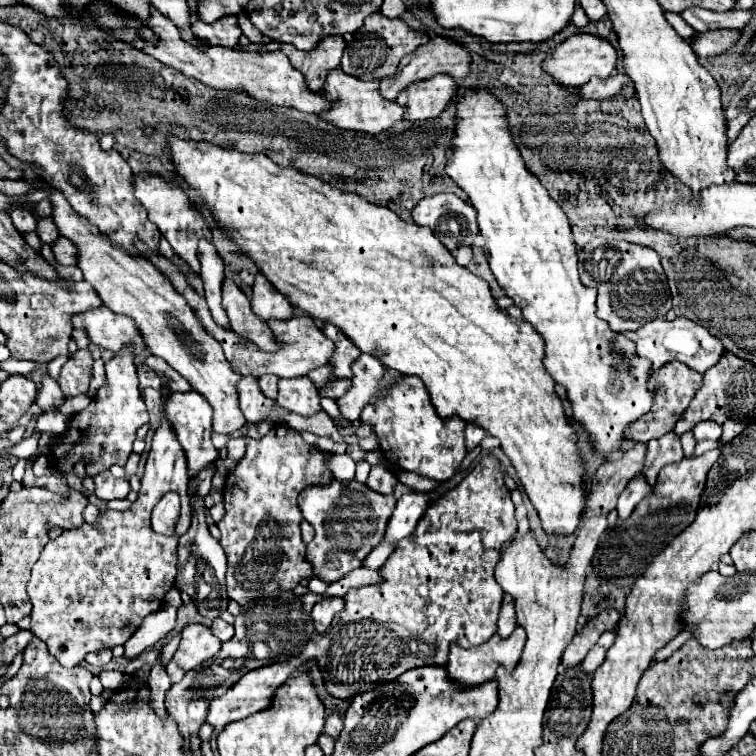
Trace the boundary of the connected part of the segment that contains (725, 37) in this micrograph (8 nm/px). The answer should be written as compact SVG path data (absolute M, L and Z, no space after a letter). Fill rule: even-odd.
M718 29L718 31L708 31L708 33L694 33L694 37L688 39L688 43L696 51L696 55L712 57L712 55L724 53L738 37L740 37L740 31Z

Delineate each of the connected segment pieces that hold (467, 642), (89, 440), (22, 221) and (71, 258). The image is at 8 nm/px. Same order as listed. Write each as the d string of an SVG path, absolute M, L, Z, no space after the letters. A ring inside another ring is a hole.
M488 455L482 465L472 469L460 485L444 493L438 501L432 501L426 515L418 521L414 533L404 541L396 543L394 553L378 569L382 575L380 585L366 585L360 589L350 589L344 595L346 607L338 613L328 631L312 635L306 645L308 655L298 655L285 661L277 661L266 667L248 671L238 683L234 683L226 695L216 697L210 703L210 713L206 723L216 731L226 727L232 721L246 719L248 715L262 711L270 705L276 687L280 687L288 675L288 667L300 667L308 659L316 659L322 667L322 675L328 687L328 693L334 697L354 697L356 691L364 691L364 683L374 683L378 679L396 679L406 669L422 665L446 665L450 643L456 641L460 647L468 649L488 641L498 629L498 615L502 607L504 591L494 579L494 567L500 559L500 549L506 541L516 535L516 517L514 503L510 499L510 489L504 483L504 473L494 455Z
M124 345L124 349L120 349L120 353L116 353L106 363L106 373L106 385L98 389L98 393L84 411L76 413L74 419L68 419L68 431L62 437L58 437L58 441L54 441L50 449L52 461L62 469L70 469L80 479L94 477L96 473L108 469L114 463L124 465L128 455L132 453L136 429L148 423L148 409L138 391L138 375L132 345ZM82 469L84 473L76 473Z
M16 209L16 211L10 211L10 217L14 221L14 227L24 233L24 231L34 231L36 229L36 219L28 213L28 211L22 211L22 209Z
M58 237L52 243L52 253L60 265L74 265L76 263L76 247L66 237Z

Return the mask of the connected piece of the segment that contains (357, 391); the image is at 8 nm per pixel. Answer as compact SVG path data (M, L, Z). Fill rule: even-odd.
M362 353L352 363L352 371L352 387L338 399L338 407L348 421L358 419L362 409L380 397L380 381L386 373L386 367L376 355Z

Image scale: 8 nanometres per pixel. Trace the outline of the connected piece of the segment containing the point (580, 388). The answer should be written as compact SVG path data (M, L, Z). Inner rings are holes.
M466 91L458 103L456 137L448 153L446 173L468 193L472 207L478 211L478 227L484 235L484 249L498 285L514 305L522 309L522 319L542 335L546 343L542 363L552 379L566 389L566 397L572 405L572 419L588 433L594 453L602 459L610 459L620 451L624 431L652 407L654 393L648 389L652 367L642 357L636 357L636 349L628 337L612 331L606 321L596 317L596 289L584 287L578 277L578 255L568 217L562 207L550 199L540 181L526 169L510 139L504 121L504 107L490 93Z

